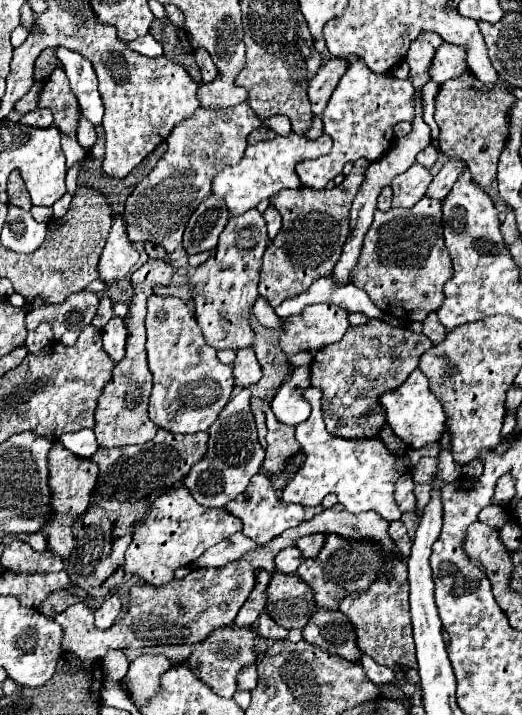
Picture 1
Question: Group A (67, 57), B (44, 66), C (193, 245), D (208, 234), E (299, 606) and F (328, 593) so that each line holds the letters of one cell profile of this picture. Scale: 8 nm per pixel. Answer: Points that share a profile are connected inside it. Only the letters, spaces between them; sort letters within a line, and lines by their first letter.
A
B
C D
E
F

